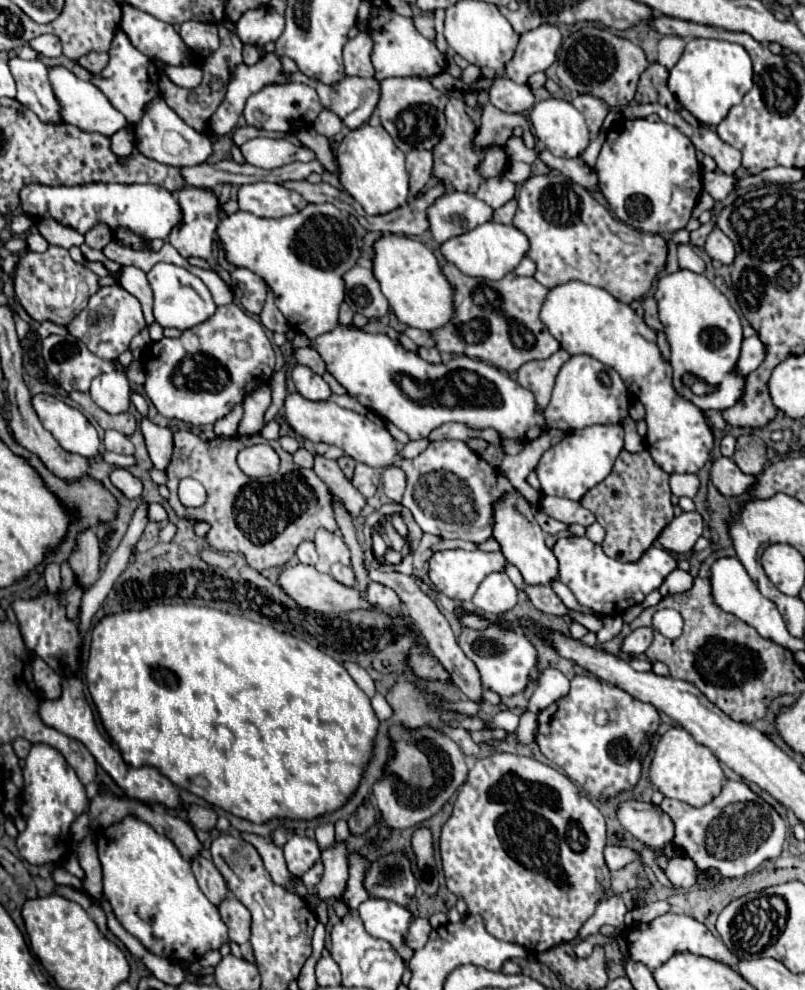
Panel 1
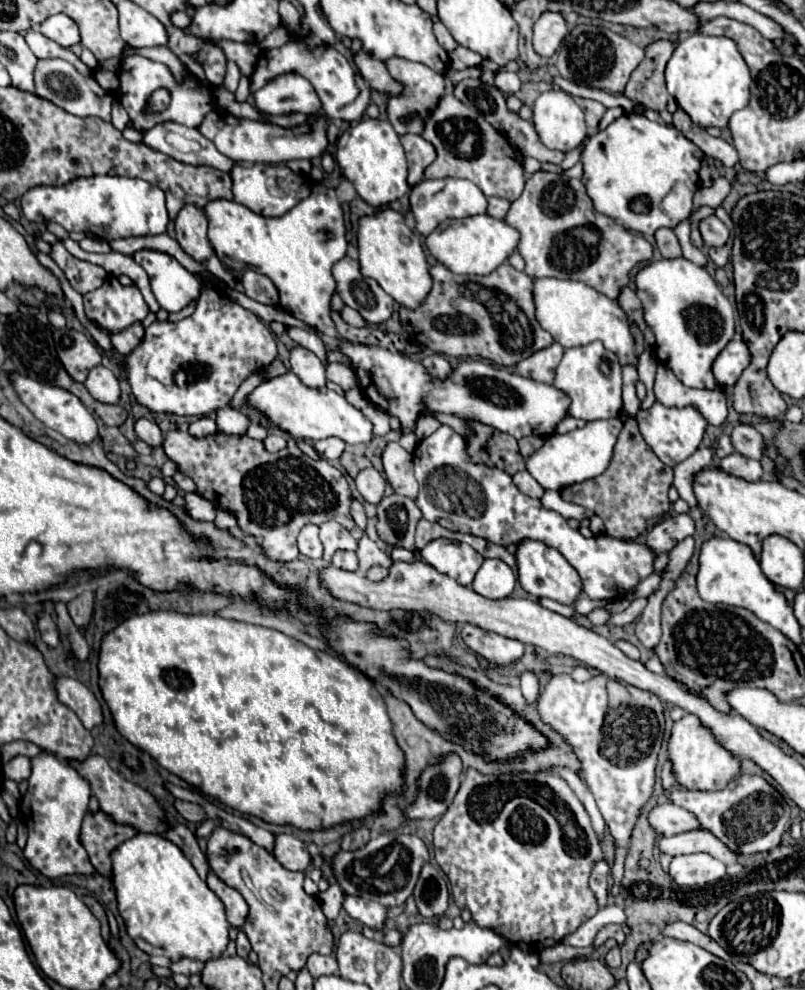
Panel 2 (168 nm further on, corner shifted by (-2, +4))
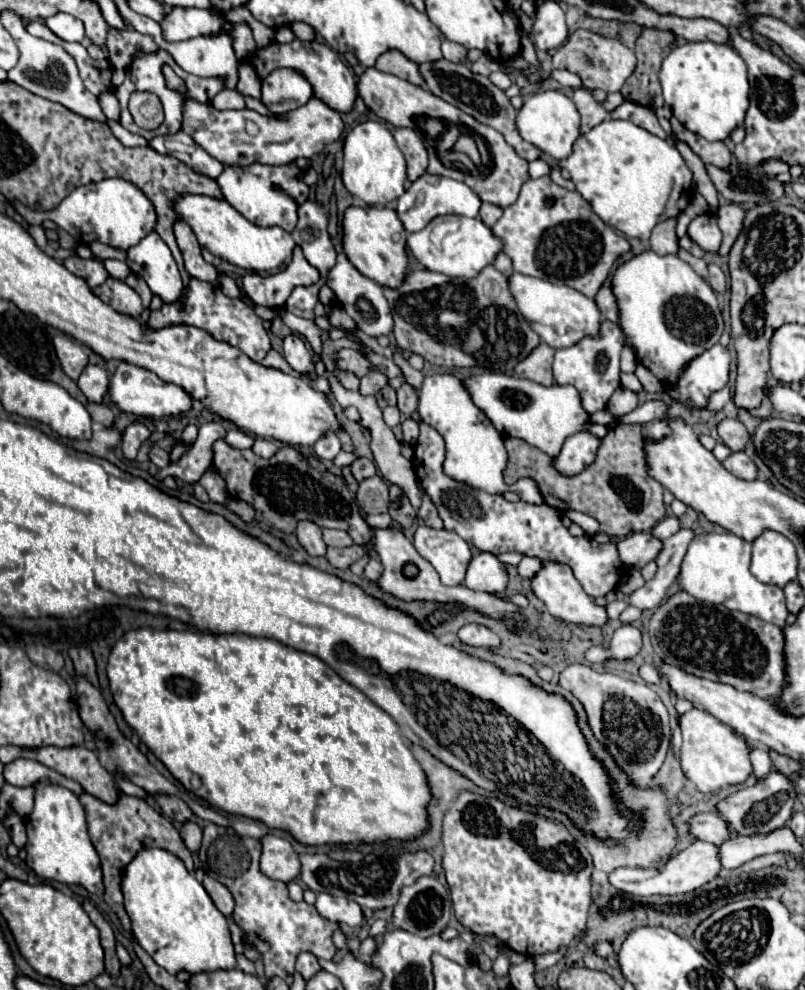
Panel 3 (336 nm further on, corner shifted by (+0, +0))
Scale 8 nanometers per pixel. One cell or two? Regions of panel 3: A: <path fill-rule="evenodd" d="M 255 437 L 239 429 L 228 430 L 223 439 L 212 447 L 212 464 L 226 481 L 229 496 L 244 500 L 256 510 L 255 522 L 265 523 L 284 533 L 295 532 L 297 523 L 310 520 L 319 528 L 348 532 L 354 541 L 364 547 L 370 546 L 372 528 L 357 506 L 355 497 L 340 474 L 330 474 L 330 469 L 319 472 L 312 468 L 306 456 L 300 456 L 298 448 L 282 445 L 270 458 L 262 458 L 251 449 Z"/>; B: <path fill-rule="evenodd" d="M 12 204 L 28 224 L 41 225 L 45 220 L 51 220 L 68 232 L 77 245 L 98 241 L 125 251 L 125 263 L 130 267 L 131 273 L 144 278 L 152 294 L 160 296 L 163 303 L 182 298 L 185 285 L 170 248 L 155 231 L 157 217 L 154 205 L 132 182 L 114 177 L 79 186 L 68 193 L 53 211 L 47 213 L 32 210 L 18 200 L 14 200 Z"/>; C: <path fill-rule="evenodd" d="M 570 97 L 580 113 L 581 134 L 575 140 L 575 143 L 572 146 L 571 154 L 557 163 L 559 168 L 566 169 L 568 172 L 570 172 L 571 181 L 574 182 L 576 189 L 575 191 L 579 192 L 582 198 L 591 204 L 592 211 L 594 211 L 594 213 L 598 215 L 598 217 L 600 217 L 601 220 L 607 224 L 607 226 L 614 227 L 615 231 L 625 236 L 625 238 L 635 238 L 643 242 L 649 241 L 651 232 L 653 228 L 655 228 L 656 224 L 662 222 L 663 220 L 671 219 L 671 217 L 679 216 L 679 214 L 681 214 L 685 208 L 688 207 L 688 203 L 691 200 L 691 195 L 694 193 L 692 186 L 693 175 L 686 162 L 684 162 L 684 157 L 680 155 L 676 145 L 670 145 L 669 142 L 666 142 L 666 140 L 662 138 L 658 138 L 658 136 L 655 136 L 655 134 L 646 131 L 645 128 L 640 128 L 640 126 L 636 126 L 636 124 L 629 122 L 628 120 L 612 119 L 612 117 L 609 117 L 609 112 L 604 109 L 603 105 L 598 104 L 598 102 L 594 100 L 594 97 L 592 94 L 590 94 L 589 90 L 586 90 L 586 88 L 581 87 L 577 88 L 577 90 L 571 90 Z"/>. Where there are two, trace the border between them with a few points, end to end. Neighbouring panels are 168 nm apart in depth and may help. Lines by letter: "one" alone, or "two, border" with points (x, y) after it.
A: two, border (223, 439), (238, 449), (250, 449)
B: two, border (154, 231), (150, 231), (125, 251)
C: two, border (609, 117), (595, 126), (581, 134)

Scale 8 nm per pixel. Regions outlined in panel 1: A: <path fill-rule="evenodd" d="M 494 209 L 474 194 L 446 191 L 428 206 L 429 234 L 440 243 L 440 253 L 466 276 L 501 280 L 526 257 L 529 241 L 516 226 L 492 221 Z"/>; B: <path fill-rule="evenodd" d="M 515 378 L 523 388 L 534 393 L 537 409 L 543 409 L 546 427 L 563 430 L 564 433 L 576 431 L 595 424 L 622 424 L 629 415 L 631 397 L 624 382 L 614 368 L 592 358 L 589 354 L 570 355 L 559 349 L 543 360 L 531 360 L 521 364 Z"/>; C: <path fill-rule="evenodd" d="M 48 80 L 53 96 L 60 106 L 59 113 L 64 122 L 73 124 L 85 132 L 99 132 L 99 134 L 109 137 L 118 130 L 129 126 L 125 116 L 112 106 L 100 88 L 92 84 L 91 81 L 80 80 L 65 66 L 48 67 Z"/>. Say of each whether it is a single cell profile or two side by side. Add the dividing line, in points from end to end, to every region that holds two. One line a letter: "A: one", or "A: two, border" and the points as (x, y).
A: two, border (491, 220), (480, 223), (458, 235), (453, 235), (440, 243)
B: two, border (570, 355), (555, 375), (550, 399), (547, 406), (543, 409)
C: one

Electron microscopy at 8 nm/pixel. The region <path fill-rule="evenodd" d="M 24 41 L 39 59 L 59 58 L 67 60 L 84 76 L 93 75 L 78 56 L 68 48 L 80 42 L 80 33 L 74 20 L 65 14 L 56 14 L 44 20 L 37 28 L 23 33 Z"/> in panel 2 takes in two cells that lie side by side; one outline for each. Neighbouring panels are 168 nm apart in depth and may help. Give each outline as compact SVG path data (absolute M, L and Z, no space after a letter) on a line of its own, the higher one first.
M56 14L44 20L37 26L38 32L44 37L61 44L63 48L70 48L80 42L80 33L74 20L65 14Z
M37 28L28 30L28 32L23 33L23 36L26 45L28 45L28 48L30 48L36 58L59 58L67 60L84 76L93 75L93 72L90 72L90 69L86 68L77 55L71 52L68 48L63 48L61 44L56 44L53 40L44 37L43 34L38 32Z

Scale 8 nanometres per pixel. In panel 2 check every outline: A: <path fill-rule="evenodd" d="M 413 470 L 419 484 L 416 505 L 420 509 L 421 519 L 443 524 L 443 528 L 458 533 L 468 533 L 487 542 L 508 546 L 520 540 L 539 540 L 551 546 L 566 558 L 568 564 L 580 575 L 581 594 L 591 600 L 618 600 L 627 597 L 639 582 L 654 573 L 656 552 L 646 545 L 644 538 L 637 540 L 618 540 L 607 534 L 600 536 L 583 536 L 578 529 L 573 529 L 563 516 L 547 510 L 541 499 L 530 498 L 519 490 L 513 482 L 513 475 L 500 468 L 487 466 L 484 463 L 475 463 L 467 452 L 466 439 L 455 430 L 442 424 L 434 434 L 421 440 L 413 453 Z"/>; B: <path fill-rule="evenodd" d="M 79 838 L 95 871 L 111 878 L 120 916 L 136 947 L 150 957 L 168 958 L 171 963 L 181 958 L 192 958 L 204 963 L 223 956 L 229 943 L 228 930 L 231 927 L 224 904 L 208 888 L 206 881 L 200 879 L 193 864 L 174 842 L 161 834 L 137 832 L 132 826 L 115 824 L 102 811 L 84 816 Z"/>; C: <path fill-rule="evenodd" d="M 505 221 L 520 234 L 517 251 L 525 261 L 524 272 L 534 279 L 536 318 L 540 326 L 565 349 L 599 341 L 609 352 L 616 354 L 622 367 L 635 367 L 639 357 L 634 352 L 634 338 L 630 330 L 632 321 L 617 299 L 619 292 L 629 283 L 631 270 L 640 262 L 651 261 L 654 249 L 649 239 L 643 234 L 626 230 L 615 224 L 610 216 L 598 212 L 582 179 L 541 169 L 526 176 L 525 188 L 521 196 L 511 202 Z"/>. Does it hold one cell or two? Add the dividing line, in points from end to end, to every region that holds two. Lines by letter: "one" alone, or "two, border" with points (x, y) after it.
A: one
B: two, border (137, 832), (122, 841), (109, 854), (110, 877)
C: two, border (534, 279), (546, 276), (576, 279), (587, 283), (616, 300)

